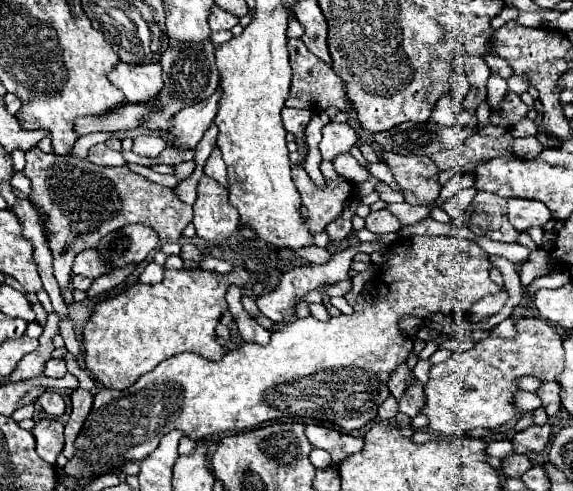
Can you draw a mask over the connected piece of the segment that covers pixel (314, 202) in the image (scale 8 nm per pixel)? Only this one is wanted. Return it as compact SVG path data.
M299 150L299 156L301 162L291 166L291 176L301 194L301 204L307 208L305 224L311 234L317 234L323 232L325 226L343 212L345 204L355 194L355 184L349 182L345 176L339 176L339 180L327 180L321 188L309 178L309 174L303 168L307 150Z

